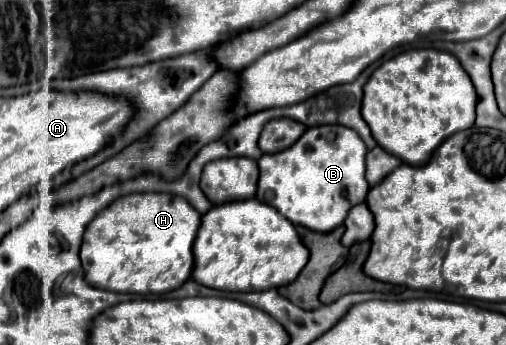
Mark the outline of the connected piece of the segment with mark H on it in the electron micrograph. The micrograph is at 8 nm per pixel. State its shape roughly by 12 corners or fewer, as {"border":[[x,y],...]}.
{"border":[[128,194],[86,228],[94,288],[166,294],[192,278],[200,214]]}

